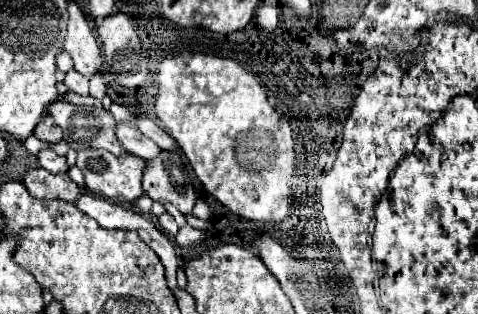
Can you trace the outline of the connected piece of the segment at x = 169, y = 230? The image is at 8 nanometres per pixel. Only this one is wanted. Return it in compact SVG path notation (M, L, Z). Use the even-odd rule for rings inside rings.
M164 212L162 216L158 216L158 224L162 226L162 230L164 230L164 234L166 236L176 236L176 232L178 232L178 224L174 222L174 218L168 214L168 212Z

